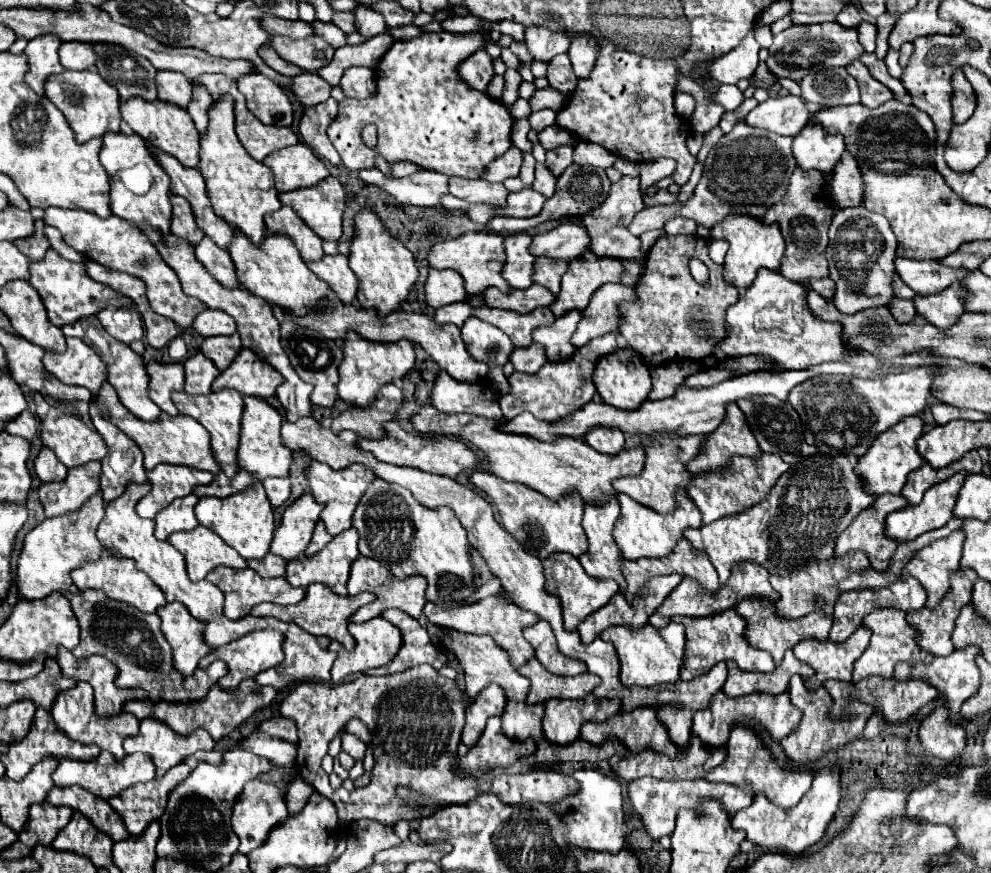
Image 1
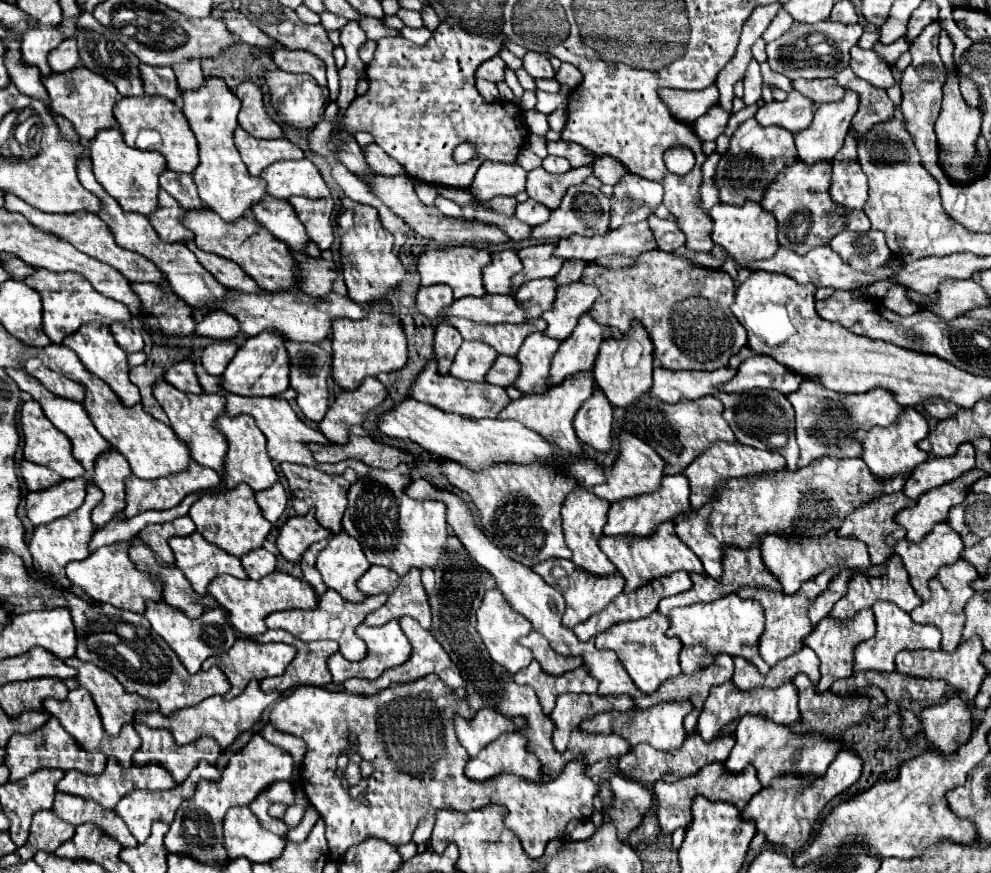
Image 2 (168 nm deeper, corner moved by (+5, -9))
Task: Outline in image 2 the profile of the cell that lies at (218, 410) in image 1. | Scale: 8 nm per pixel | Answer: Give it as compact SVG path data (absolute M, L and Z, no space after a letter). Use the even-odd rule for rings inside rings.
M159 379L153 385L153 395L159 401L159 405L163 407L163 411L167 413L167 417L171 421L171 429L175 431L179 441L183 441L187 445L191 459L203 467L209 467L209 469L221 473L221 477L223 477L223 459L227 453L227 441L213 427L213 421L223 413L225 397L219 393L211 393L211 395L209 393L201 393L201 395L183 393L183 391L175 389L171 383L167 383L165 379Z

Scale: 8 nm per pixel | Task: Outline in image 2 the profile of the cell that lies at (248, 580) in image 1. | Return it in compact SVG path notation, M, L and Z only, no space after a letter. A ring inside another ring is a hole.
M275 571L259 581L253 581L253 579L241 581L231 575L219 575L209 583L207 591L209 591L209 595L213 595L217 599L219 605L223 605L229 611L229 619L231 619L233 627L245 637L255 637L255 635L265 633L267 631L265 617L275 611L285 611L285 609L307 611L307 609L315 609L315 605L317 605L317 595L315 595L313 587L283 571Z

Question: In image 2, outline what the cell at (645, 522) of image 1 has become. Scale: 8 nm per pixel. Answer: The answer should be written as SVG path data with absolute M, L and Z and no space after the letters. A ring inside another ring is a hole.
M665 475L663 485L659 493L651 493L651 497L627 497L627 501L615 501L611 503L607 525L603 527L603 533L615 537L615 535L639 535L647 537L651 535L663 521L675 519L681 513L689 513L689 481L681 475Z

